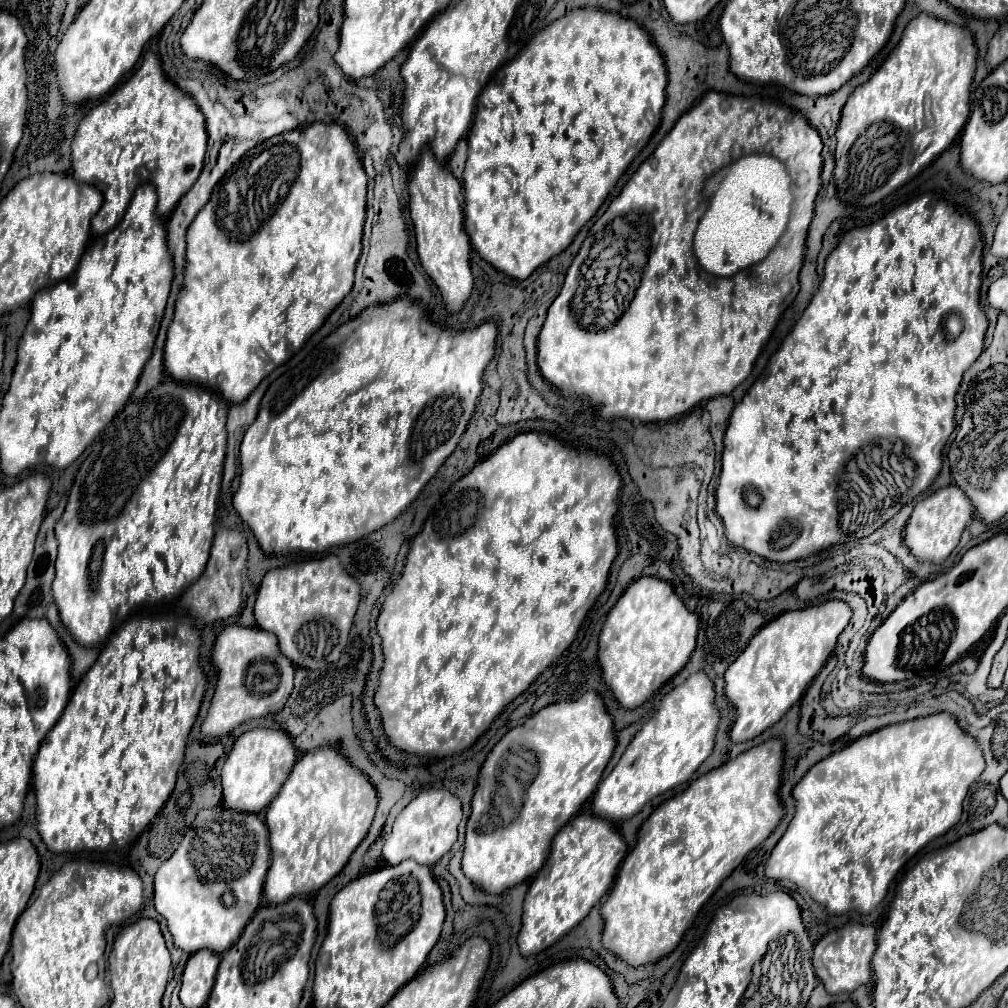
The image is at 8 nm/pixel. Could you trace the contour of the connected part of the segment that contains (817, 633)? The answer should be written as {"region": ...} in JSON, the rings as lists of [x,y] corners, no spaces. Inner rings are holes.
{"region":[[[829,600],[803,610],[785,612],[751,638],[747,650],[743,650],[725,672],[725,696],[737,712],[729,732],[735,744],[753,740],[785,716],[825,666],[835,650],[837,636],[845,630],[851,616],[853,612],[845,602]]]}

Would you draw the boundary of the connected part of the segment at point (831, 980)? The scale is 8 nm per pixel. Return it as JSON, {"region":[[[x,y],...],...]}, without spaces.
{"region":[[[847,922],[845,926],[825,934],[813,948],[813,968],[829,994],[855,992],[871,978],[871,958],[877,948],[877,928],[859,922]]]}

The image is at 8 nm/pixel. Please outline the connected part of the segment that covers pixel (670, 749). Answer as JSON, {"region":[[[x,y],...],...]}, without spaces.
{"region":[[[705,672],[689,676],[663,696],[655,716],[643,724],[613,772],[601,780],[593,798],[593,812],[611,822],[623,822],[633,818],[655,796],[689,782],[695,770],[713,752],[719,722],[721,712],[715,704],[715,686],[711,678]]]}

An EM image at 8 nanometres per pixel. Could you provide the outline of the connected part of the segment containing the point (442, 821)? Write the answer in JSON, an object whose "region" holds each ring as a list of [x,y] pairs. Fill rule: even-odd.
{"region":[[[445,788],[423,790],[397,816],[397,820],[393,824],[393,832],[383,846],[383,858],[391,866],[395,866],[407,858],[411,858],[419,864],[435,866],[455,844],[459,822],[461,822],[461,802],[457,796],[453,796]]]}

